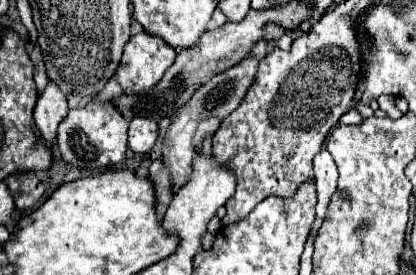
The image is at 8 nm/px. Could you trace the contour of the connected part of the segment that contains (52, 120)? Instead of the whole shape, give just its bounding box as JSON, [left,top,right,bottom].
[33,83,67,147]

